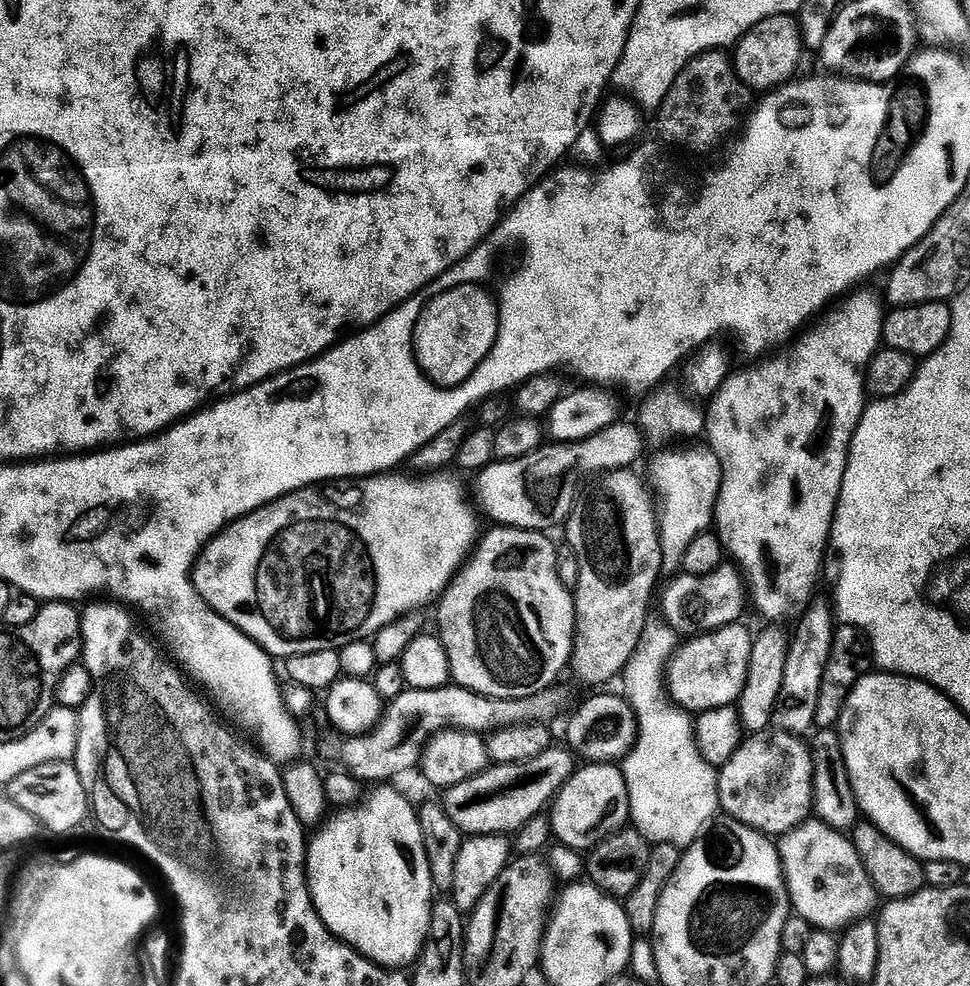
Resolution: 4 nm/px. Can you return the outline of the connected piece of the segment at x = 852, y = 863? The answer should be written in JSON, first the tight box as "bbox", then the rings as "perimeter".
{"bbox":[778,818,878,934],"perimeter":[[[809,818],[785,835],[778,847],[780,860],[784,864],[784,878],[788,882],[791,907],[795,915],[797,912],[802,919],[809,920],[813,929],[836,934],[872,916],[872,907],[878,901],[876,887],[866,874],[866,866],[862,866],[862,858],[858,858],[858,850],[843,831],[832,828],[819,818]]]}

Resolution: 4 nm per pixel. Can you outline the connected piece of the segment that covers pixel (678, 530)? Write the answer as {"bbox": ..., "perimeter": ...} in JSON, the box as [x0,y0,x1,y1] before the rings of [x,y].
{"bbox":[654,444,724,577],"perimeter":[[[706,444],[660,453],[654,462],[654,476],[662,492],[659,530],[663,554],[662,574],[675,577],[683,567],[690,542],[703,535],[715,519],[717,498],[720,496],[724,475],[718,456]]]}

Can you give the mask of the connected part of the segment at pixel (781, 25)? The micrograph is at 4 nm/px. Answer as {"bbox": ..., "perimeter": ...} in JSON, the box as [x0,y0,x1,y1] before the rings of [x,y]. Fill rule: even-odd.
{"bbox":[734,14,806,94],"perimeter":[[[792,14],[771,16],[758,22],[758,26],[754,26],[738,41],[734,48],[734,63],[749,88],[767,94],[784,87],[799,73],[796,71],[800,68],[800,59],[804,54],[806,47],[801,36],[801,21]]]}

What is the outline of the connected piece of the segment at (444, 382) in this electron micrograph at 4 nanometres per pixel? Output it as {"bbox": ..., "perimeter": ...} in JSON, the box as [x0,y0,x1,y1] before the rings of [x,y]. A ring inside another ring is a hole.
{"bbox":[412,284,500,386],"perimeter":[[[456,284],[445,292],[428,300],[416,313],[412,328],[414,350],[418,350],[418,362],[422,374],[436,380],[436,386],[456,386],[469,380],[470,374],[482,366],[490,354],[500,329],[500,310],[495,299],[476,300],[476,288],[472,284]]]}

